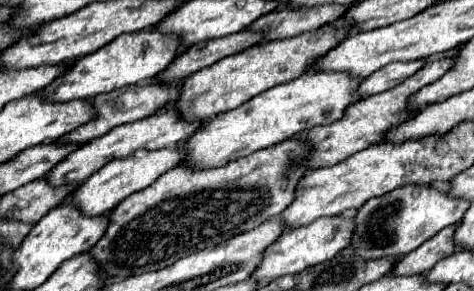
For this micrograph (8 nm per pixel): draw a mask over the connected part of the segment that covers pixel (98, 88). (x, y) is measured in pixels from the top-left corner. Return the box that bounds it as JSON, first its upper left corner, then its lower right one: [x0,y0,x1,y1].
[37,30,179,102]

